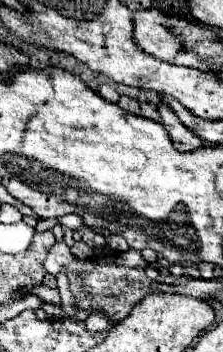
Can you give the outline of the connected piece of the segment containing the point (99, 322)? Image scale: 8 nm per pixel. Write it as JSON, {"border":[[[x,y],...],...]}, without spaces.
{"border":[[[89,314],[85,320],[85,326],[89,332],[107,332],[109,330],[109,322],[103,314]]]}

